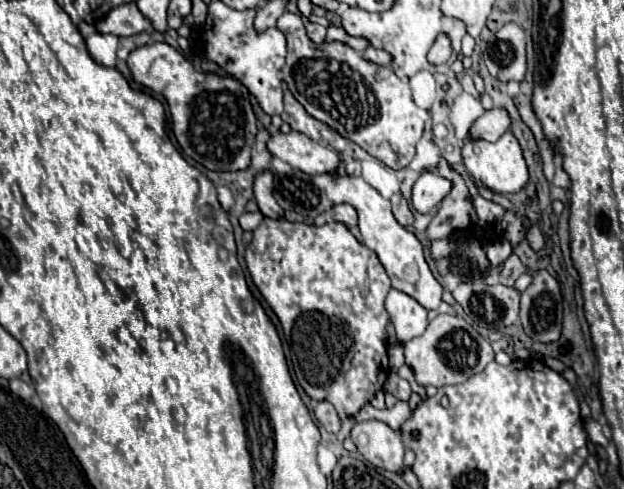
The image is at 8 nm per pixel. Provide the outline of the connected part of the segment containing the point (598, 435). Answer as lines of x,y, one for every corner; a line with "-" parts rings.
586,420
584,422
584,430
586,430
586,434
588,434
588,438
594,442
594,444
600,444
600,446
606,446
606,438
604,438
604,434
602,434
602,428
600,428
600,424
596,422
596,420

